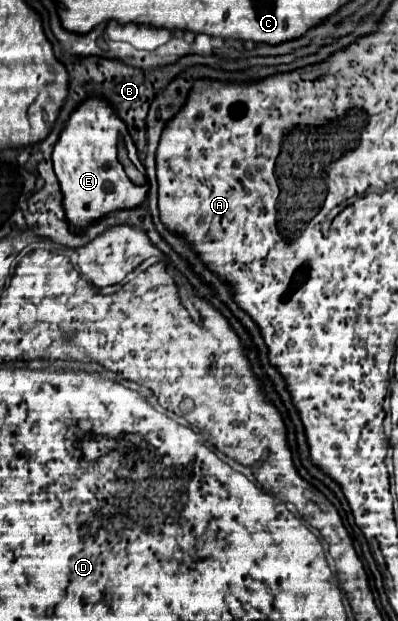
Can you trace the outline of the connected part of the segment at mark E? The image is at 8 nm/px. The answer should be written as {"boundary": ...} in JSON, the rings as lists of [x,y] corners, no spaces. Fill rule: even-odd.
{"boundary":[[[91,98],[85,100],[69,118],[65,130],[61,132],[55,150],[53,150],[53,166],[55,174],[61,184],[63,194],[63,208],[69,220],[71,232],[83,232],[83,228],[89,228],[89,224],[101,220],[103,216],[115,212],[115,210],[133,210],[143,204],[149,188],[147,186],[135,186],[121,162],[117,160],[117,148],[119,142],[127,148],[129,160],[145,172],[143,164],[137,158],[137,148],[127,132],[127,126],[117,118],[113,108],[105,104],[105,100]]]}

